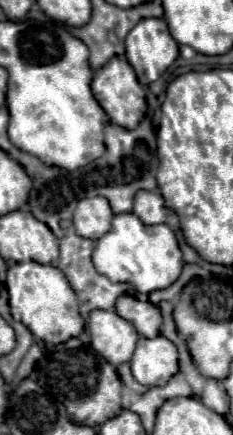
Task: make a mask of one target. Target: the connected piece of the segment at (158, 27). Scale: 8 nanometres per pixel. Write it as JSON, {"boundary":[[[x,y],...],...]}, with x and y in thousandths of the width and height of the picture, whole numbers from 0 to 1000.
{"boundary":[[[618,41],[549,74],[549,83],[541,83],[541,133],[567,147],[567,156],[592,175],[592,189],[609,198],[652,193],[661,184],[687,179],[687,170],[712,166],[712,156],[764,133],[764,101],[730,83],[721,55],[704,51],[704,41]]]}

